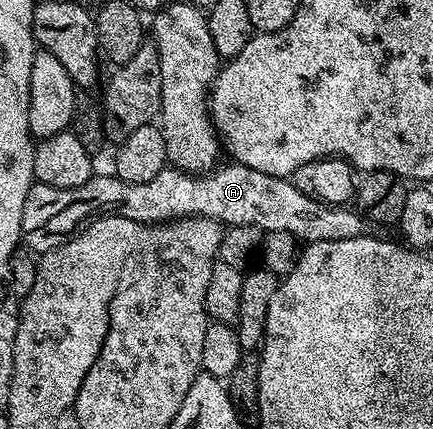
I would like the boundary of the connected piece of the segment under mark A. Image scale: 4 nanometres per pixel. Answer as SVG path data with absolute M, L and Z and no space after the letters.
M232 161L229 162L229 167L223 167L223 165L217 166L211 173L192 174L187 171L181 171L171 165L164 168L162 173L157 173L150 181L142 181L141 183L127 183L121 179L117 179L115 174L108 173L108 175L100 175L100 173L93 174L92 178L86 181L85 184L78 185L76 188L55 188L54 185L48 185L39 182L33 182L30 193L26 197L26 205L22 209L22 229L20 234L22 236L23 246L28 250L37 253L43 253L45 251L52 250L53 247L61 246L65 241L72 238L77 234L89 221L101 216L101 215L121 215L127 219L133 219L139 223L166 223L169 219L186 219L190 215L201 215L207 219L214 219L221 225L227 225L228 227L234 226L256 226L264 233L270 231L285 231L290 233L297 241L303 241L305 244L321 243L322 241L346 241L347 239L358 239L365 234L364 227L366 228L366 220L359 211L353 209L348 205L329 205L326 203L319 203L314 201L310 197L306 197L306 193L302 193L297 189L294 184L287 178L279 175L271 175L270 173L258 173L258 169L253 167L247 167L241 163Z

